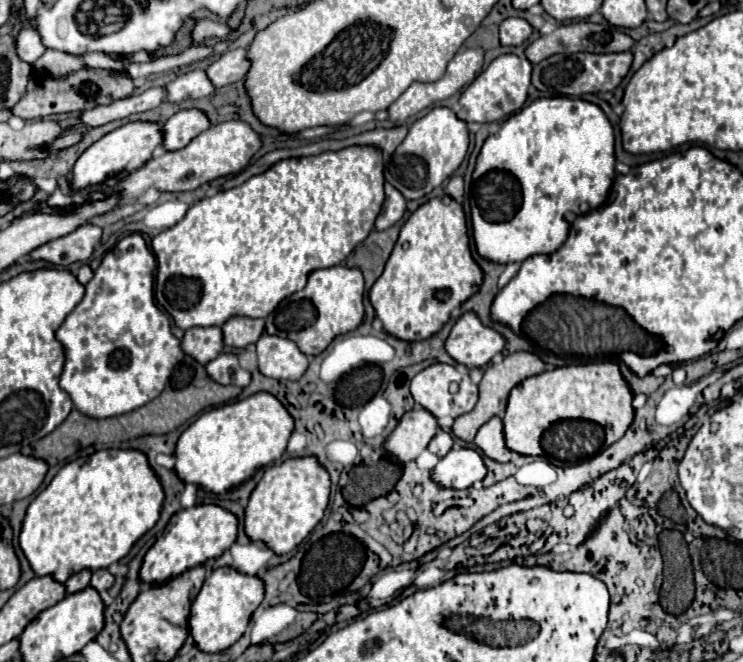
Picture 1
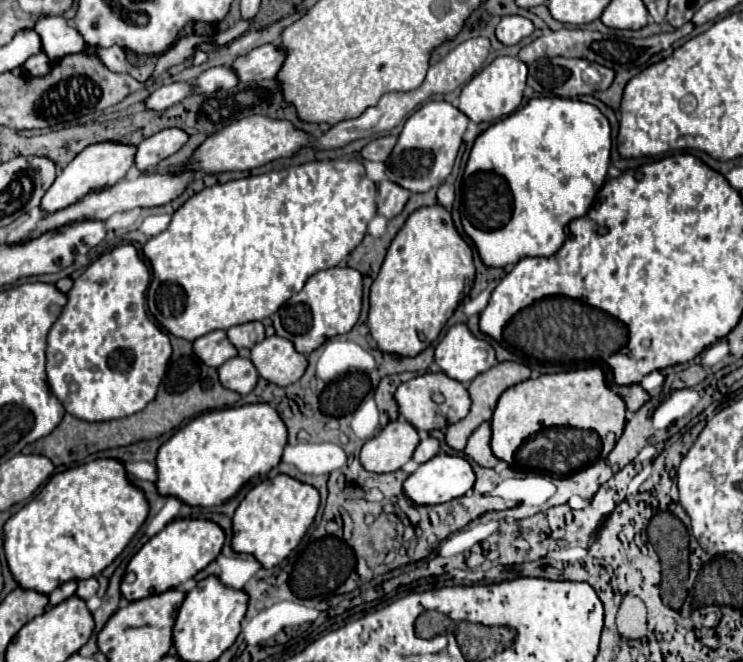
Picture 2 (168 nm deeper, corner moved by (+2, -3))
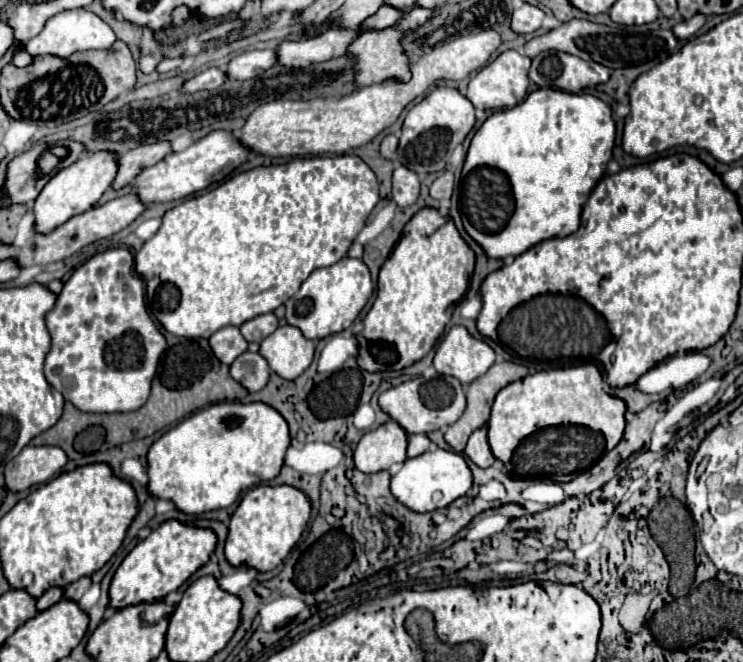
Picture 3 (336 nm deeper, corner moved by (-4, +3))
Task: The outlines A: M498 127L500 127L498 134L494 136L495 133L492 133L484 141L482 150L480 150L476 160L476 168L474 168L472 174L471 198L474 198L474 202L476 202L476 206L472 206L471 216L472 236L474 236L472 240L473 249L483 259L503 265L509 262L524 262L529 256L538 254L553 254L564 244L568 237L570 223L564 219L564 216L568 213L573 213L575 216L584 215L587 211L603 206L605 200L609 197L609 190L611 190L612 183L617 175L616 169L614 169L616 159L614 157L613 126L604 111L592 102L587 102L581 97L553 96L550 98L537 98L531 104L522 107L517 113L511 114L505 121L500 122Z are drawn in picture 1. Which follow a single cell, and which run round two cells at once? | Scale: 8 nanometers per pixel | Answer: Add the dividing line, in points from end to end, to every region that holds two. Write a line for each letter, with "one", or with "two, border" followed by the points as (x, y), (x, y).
A: one

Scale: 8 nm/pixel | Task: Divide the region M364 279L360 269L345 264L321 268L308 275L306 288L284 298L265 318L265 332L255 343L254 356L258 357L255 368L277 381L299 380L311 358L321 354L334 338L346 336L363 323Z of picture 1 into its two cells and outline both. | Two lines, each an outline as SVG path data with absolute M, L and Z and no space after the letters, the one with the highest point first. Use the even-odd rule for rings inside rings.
M345 264L321 268L308 275L308 284L304 290L294 292L290 297L284 298L278 307L265 318L265 332L280 338L288 338L296 343L298 349L310 359L321 354L337 336L346 336L348 332L357 329L363 319L365 310L363 298L365 295L364 276L360 269L347 267Z
M264 332L255 346L254 356L258 357L255 368L264 376L277 381L295 381L299 380L309 367L310 358L288 338L280 338Z

